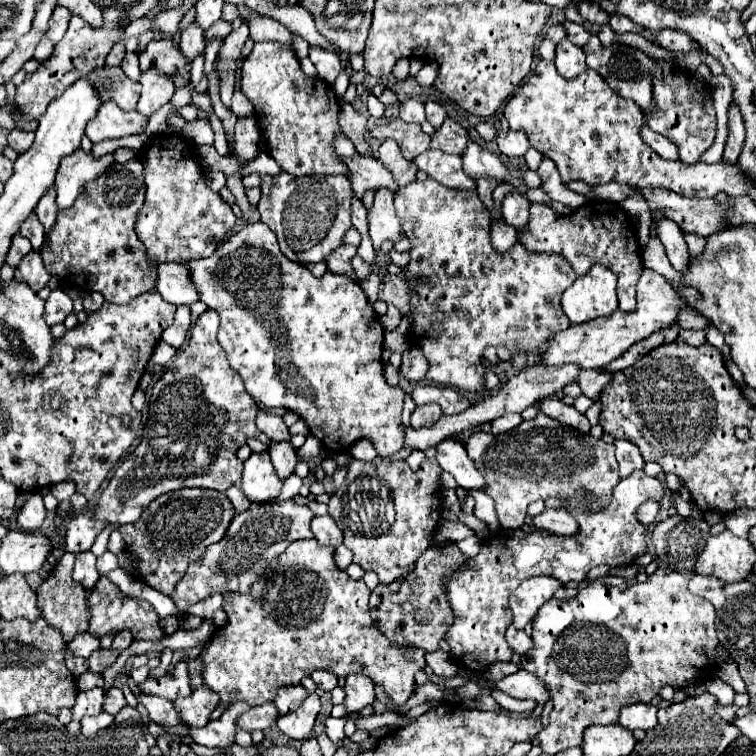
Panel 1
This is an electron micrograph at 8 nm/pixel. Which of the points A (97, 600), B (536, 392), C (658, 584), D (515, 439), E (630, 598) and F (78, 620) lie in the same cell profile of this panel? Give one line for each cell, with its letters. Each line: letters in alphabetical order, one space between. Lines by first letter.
A
B
C E
D
F

